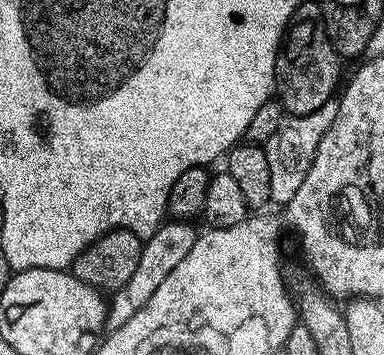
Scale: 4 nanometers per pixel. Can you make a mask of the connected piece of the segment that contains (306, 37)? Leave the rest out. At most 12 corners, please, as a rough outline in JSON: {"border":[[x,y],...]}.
{"border":[[295,20],[274,93],[290,117],[339,88],[340,58],[321,20]]}

